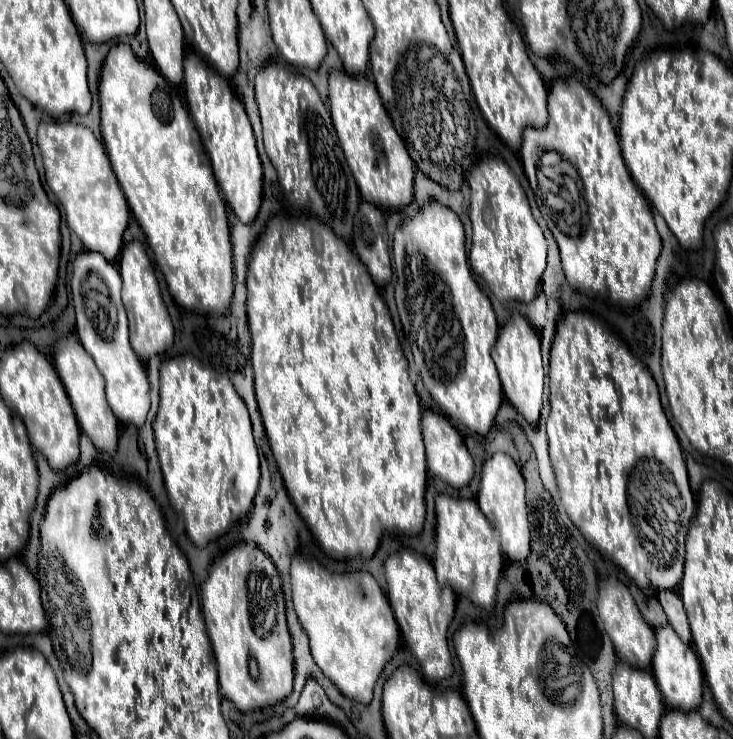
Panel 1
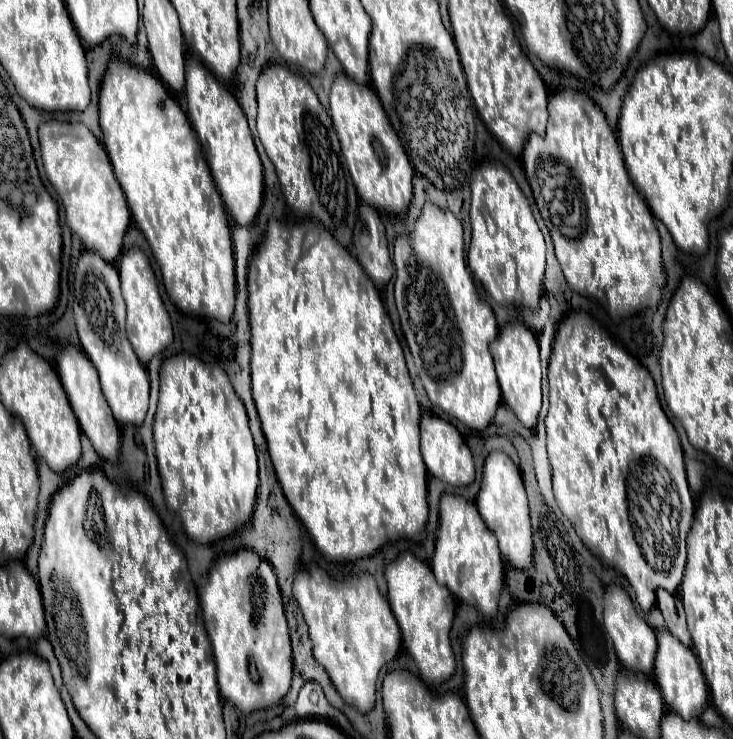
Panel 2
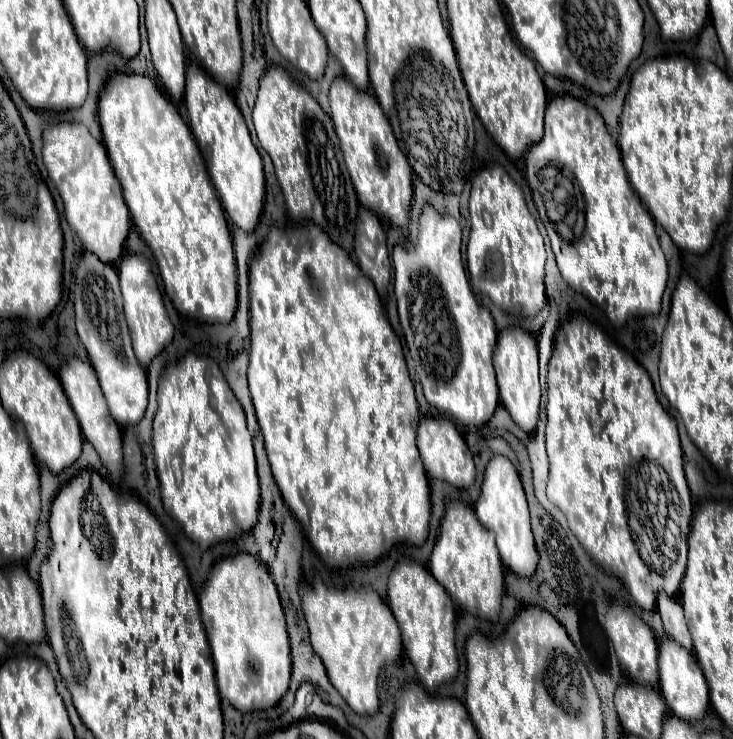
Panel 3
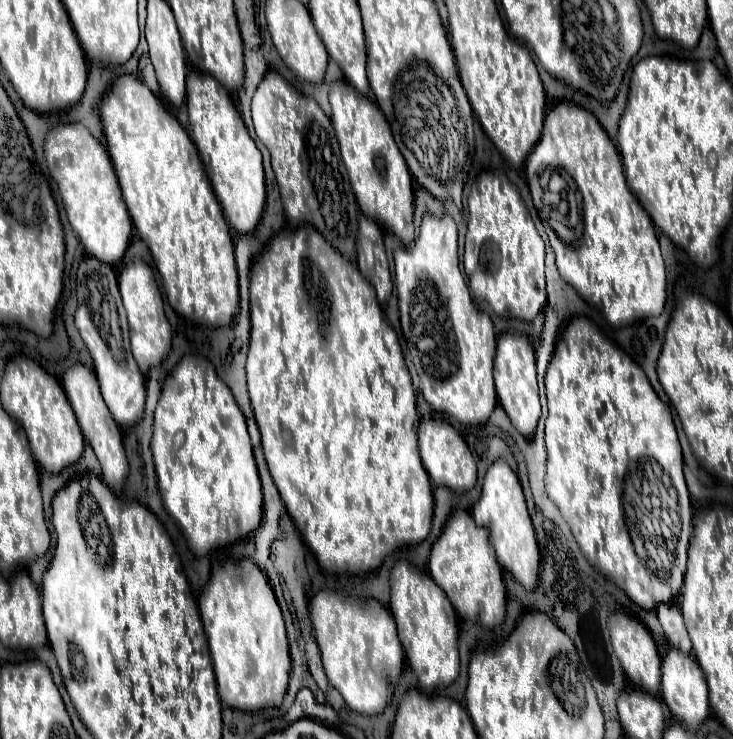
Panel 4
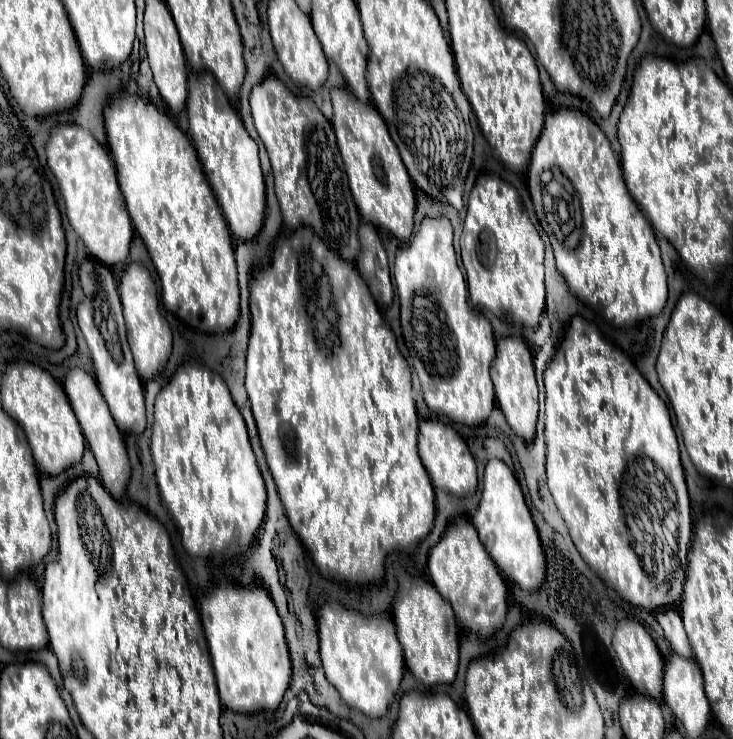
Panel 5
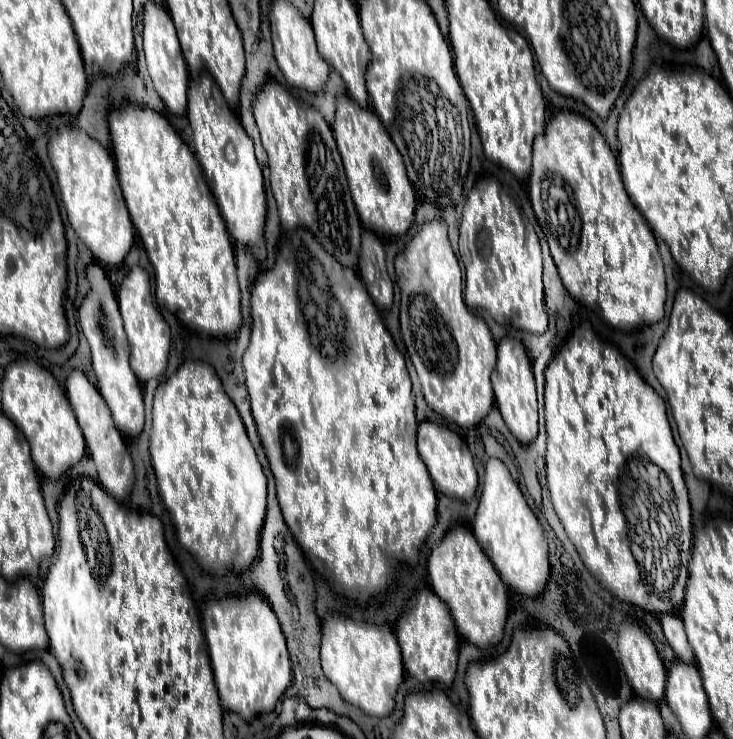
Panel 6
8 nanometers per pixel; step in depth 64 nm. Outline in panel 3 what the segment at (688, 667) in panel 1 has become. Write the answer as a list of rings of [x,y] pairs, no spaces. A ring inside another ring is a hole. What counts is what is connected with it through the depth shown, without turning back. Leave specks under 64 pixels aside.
[[[668,638],[668,640],[660,642],[658,668],[660,668],[660,692],[662,692],[668,708],[672,710],[672,714],[686,722],[702,720],[708,712],[710,700],[708,700],[708,684],[704,680],[702,668],[698,666],[696,658],[688,650],[680,648],[680,644],[676,644],[672,638]]]

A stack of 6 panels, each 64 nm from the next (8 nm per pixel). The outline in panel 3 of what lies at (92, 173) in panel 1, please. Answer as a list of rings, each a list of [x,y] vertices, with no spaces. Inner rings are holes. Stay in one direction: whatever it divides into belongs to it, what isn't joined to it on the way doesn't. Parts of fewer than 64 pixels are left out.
[[[60,122],[44,130],[44,164],[64,202],[70,228],[78,234],[84,248],[106,264],[122,256],[130,232],[130,214],[122,198],[122,188],[114,176],[106,148],[88,132],[84,124]]]

